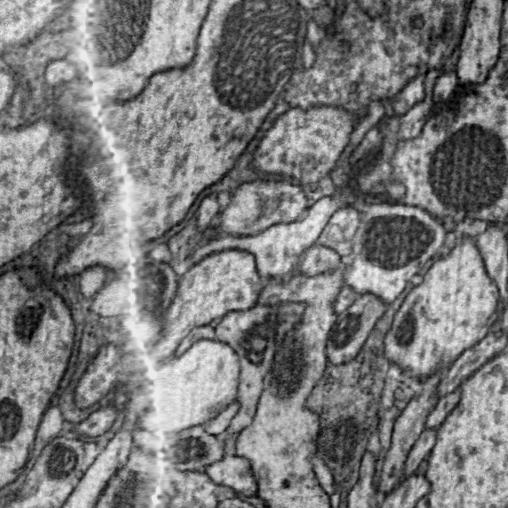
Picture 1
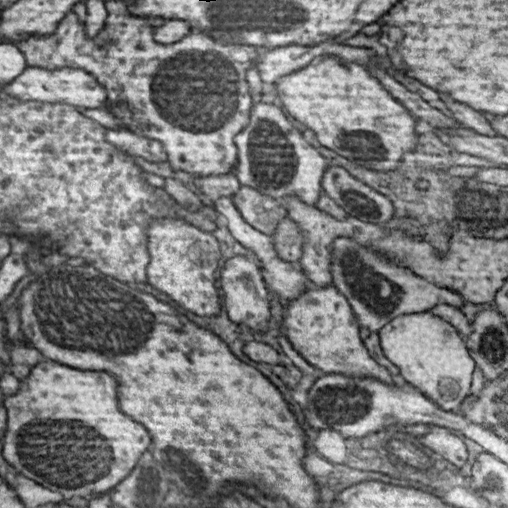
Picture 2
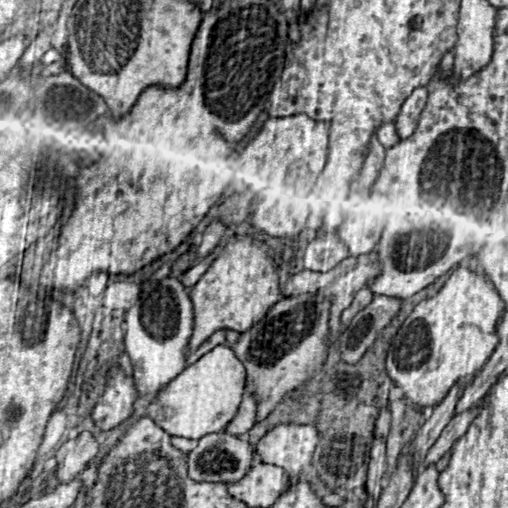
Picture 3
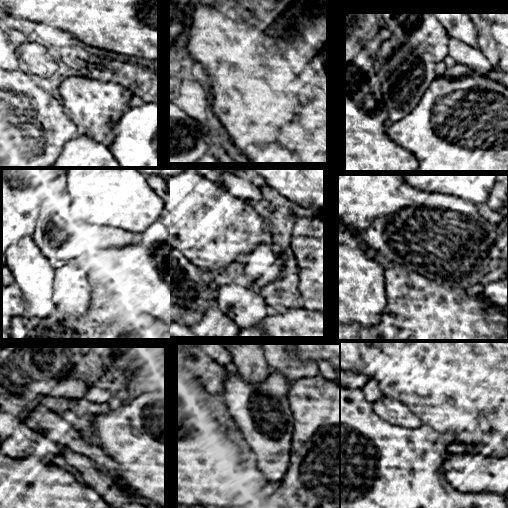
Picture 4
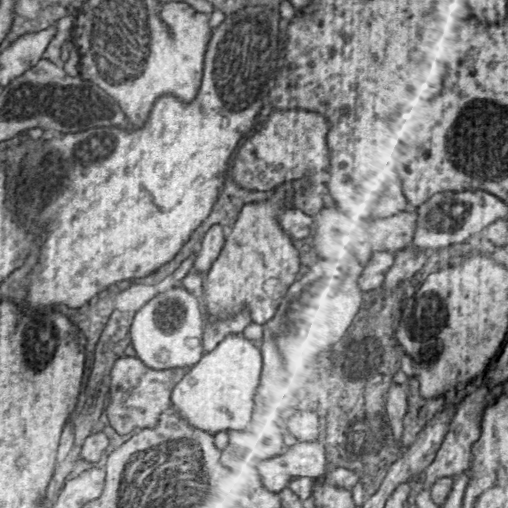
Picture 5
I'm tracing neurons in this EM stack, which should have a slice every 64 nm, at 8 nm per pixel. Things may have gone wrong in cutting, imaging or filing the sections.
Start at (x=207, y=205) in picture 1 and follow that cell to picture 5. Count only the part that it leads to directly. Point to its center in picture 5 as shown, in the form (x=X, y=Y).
(x=213, y=242)

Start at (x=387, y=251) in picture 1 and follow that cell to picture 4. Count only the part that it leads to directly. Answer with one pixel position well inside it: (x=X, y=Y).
(x=262, y=413)

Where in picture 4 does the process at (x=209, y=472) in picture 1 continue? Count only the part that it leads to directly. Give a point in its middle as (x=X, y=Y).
(x=32, y=273)

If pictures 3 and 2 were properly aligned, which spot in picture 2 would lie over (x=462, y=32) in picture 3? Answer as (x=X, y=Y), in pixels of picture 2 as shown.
(x=52, y=98)

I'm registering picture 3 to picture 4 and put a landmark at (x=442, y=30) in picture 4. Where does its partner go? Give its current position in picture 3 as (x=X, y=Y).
(x=20, y=62)

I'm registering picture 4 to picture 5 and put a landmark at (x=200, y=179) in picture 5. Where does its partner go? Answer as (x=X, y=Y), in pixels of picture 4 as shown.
(x=305, y=178)

